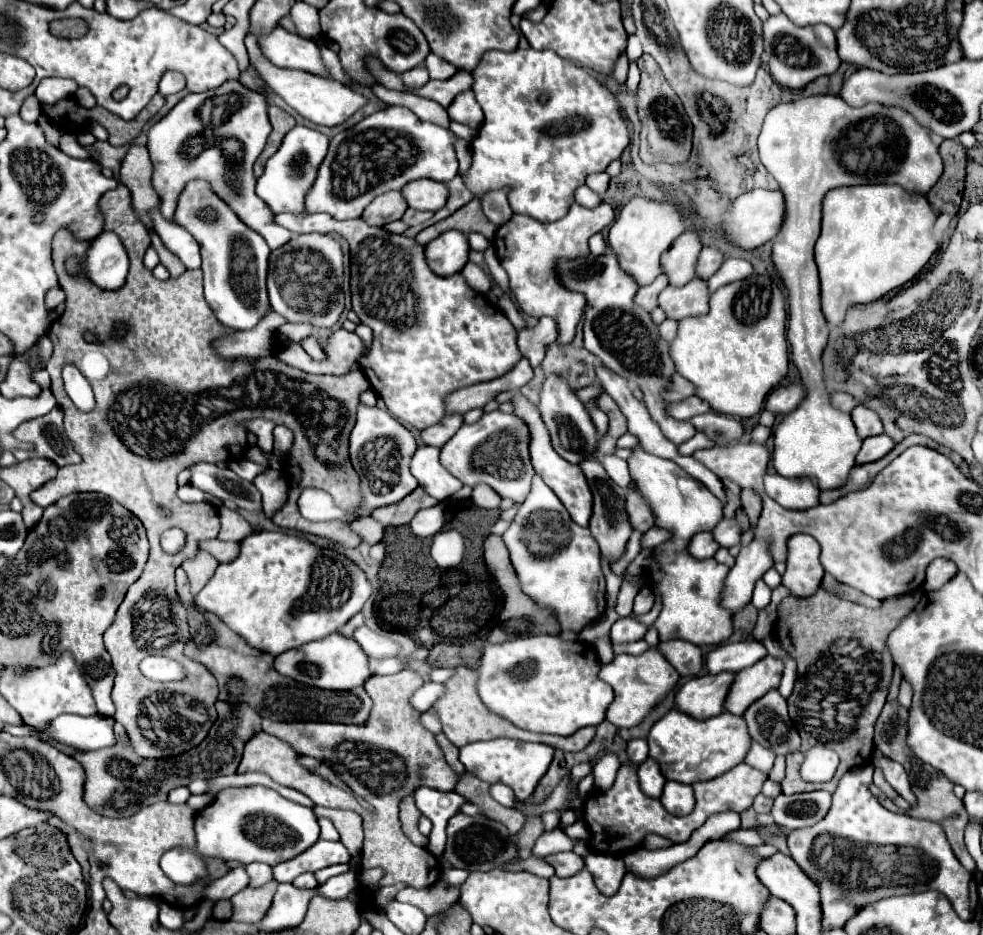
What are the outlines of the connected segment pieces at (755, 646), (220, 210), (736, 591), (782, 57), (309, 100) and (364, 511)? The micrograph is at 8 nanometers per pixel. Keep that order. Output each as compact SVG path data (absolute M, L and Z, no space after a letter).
M738 641L738 643L722 643L720 647L712 649L706 657L706 669L712 675L718 675L722 671L738 673L750 665L754 665L758 659L766 655L766 649L760 641Z
M192 181L180 193L174 223L192 233L192 237L200 243L204 295L218 321L234 331L254 329L270 309L266 293L270 247L264 237L246 227L222 199L210 193L210 189L202 181Z
M752 541L750 545L740 549L734 567L726 575L722 589L722 607L732 615L744 609L752 601L754 583L772 567L772 557L768 553L766 543Z
M784 13L772 15L764 21L764 51L770 53L770 75L778 85L788 89L802 89L810 81L832 75L840 67L840 57L836 53L836 35L826 25L798 27Z
M246 35L244 39L248 55L250 55L250 63L252 67L258 71L258 75L264 79L264 83L276 93L280 95L296 113L300 113L304 119L316 123L316 125L340 125L344 119L348 119L354 111L358 111L366 99L362 95L358 95L356 91L348 89L346 85L334 81L334 79L324 79L324 77L314 77L310 73L302 73L298 69L278 69L274 67L262 53L258 39L252 35Z
M360 405L356 419L358 421L350 433L348 451L350 451L352 467L360 477L362 501L358 503L358 509L352 509L348 513L342 511L338 517L340 521L356 521L360 517L368 517L372 515L374 509L402 501L402 497L406 497L418 487L418 481L414 481L414 477L408 471L408 463L418 447L414 435L408 429L404 429L390 413L378 407Z

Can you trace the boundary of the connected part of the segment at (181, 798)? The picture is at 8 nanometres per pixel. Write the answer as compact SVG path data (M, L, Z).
M178 787L168 794L168 801L172 804L185 803L191 796L187 787Z

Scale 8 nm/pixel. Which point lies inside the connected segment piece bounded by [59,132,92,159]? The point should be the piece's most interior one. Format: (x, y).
(68, 144)

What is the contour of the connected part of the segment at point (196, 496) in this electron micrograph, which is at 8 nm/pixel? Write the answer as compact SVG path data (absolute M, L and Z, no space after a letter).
M192 485L180 487L180 489L178 489L178 497L180 497L182 501L186 501L186 503L198 503L198 501L206 501L206 503L212 503L212 505L218 503L216 497L210 497L208 493L202 493L200 489L196 489L196 487L192 487Z

